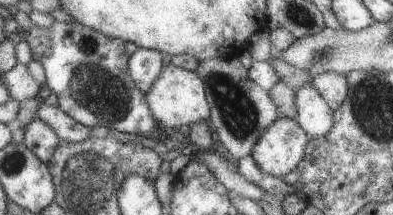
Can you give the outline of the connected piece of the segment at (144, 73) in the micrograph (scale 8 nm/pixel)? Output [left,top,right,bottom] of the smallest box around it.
[127,48,162,94]

